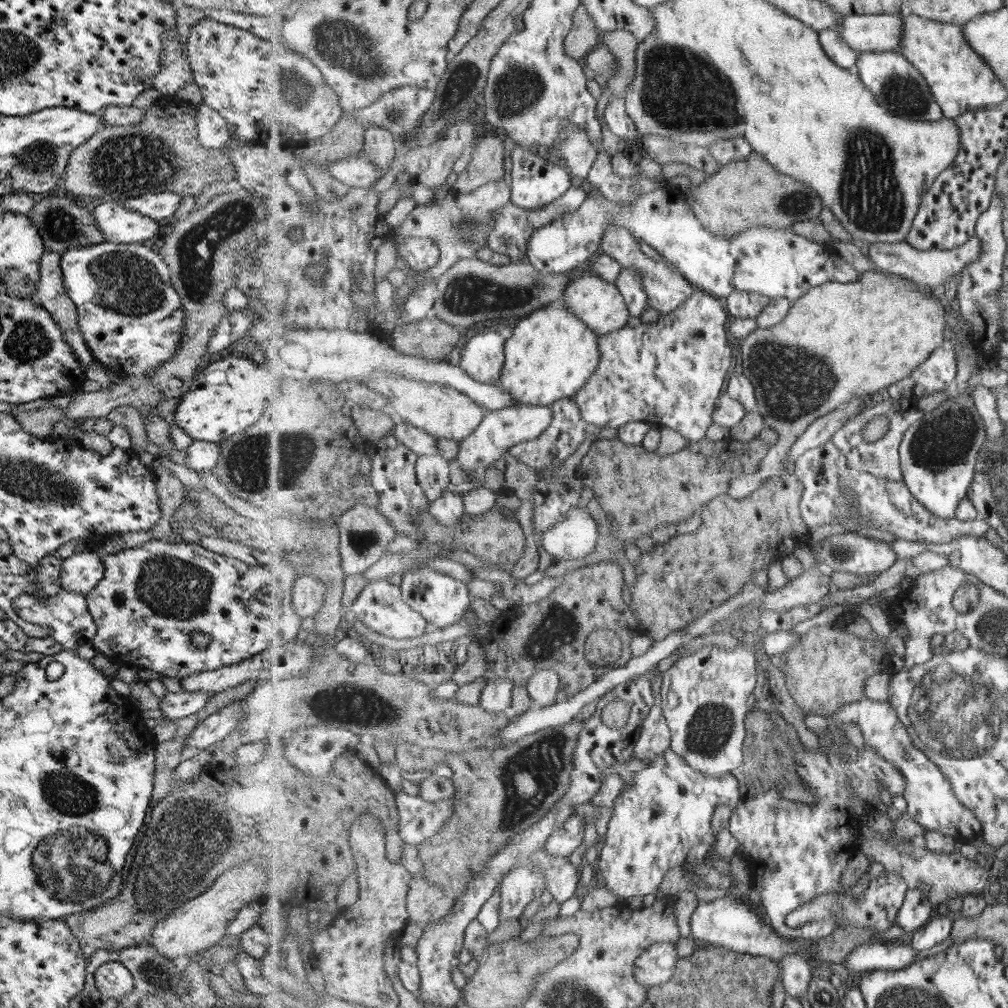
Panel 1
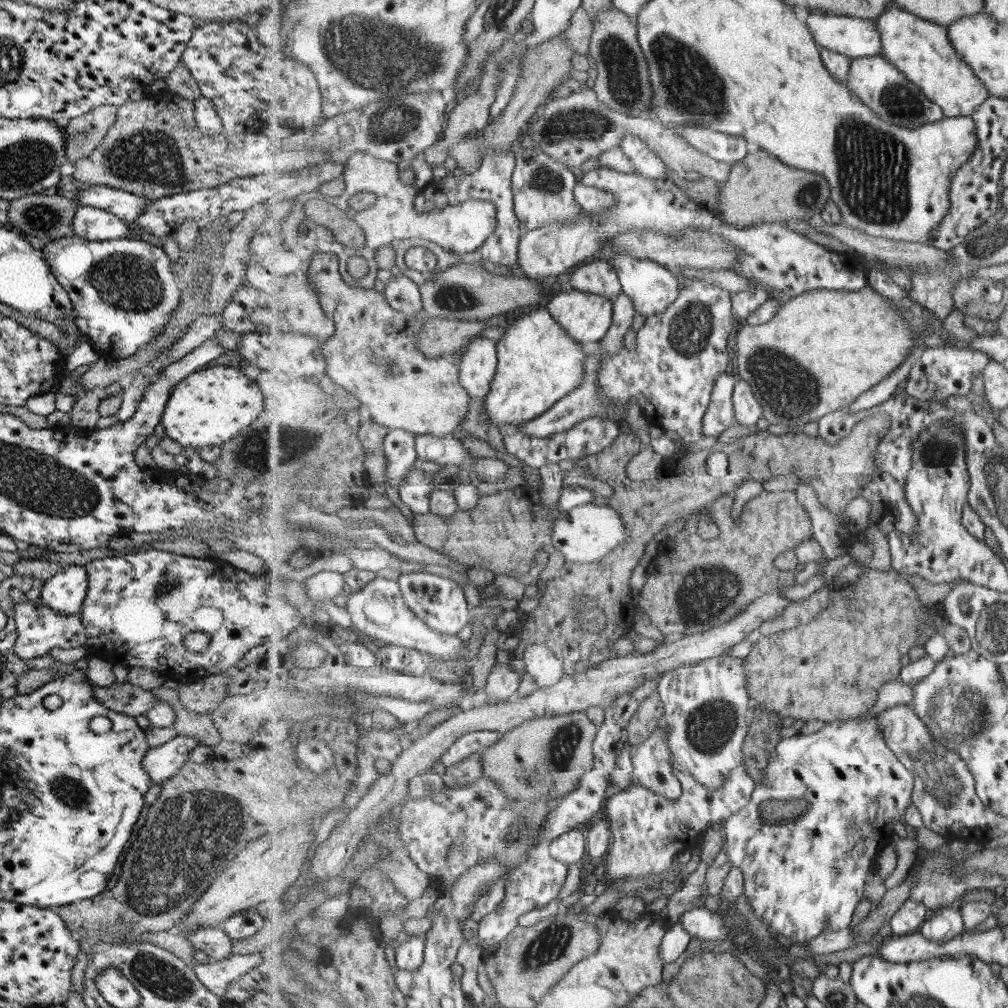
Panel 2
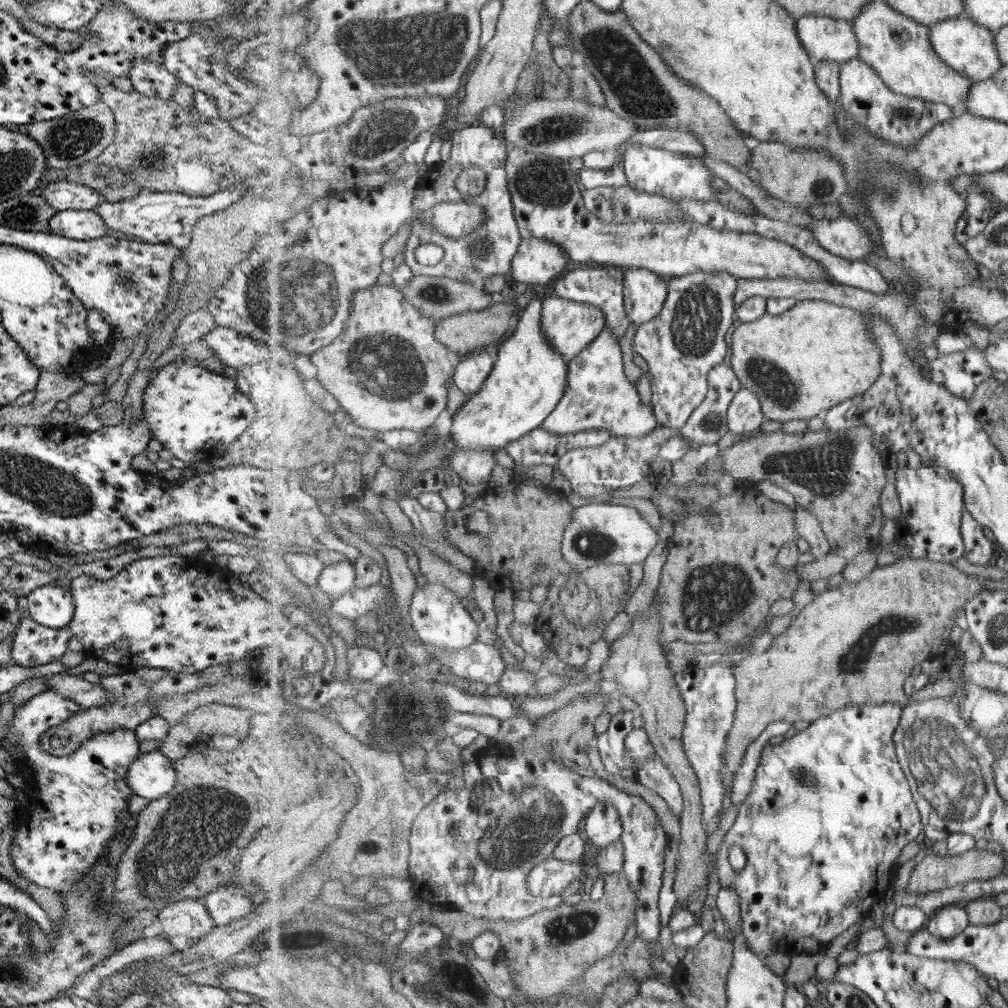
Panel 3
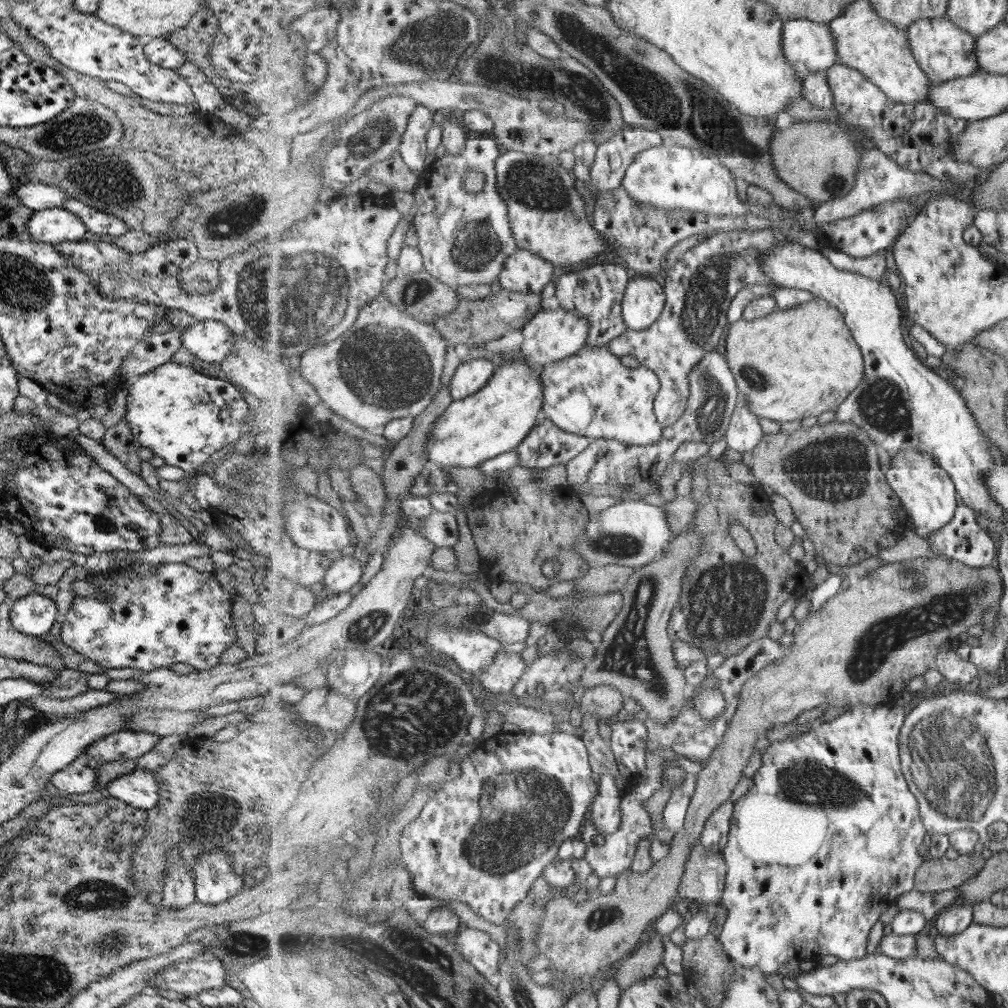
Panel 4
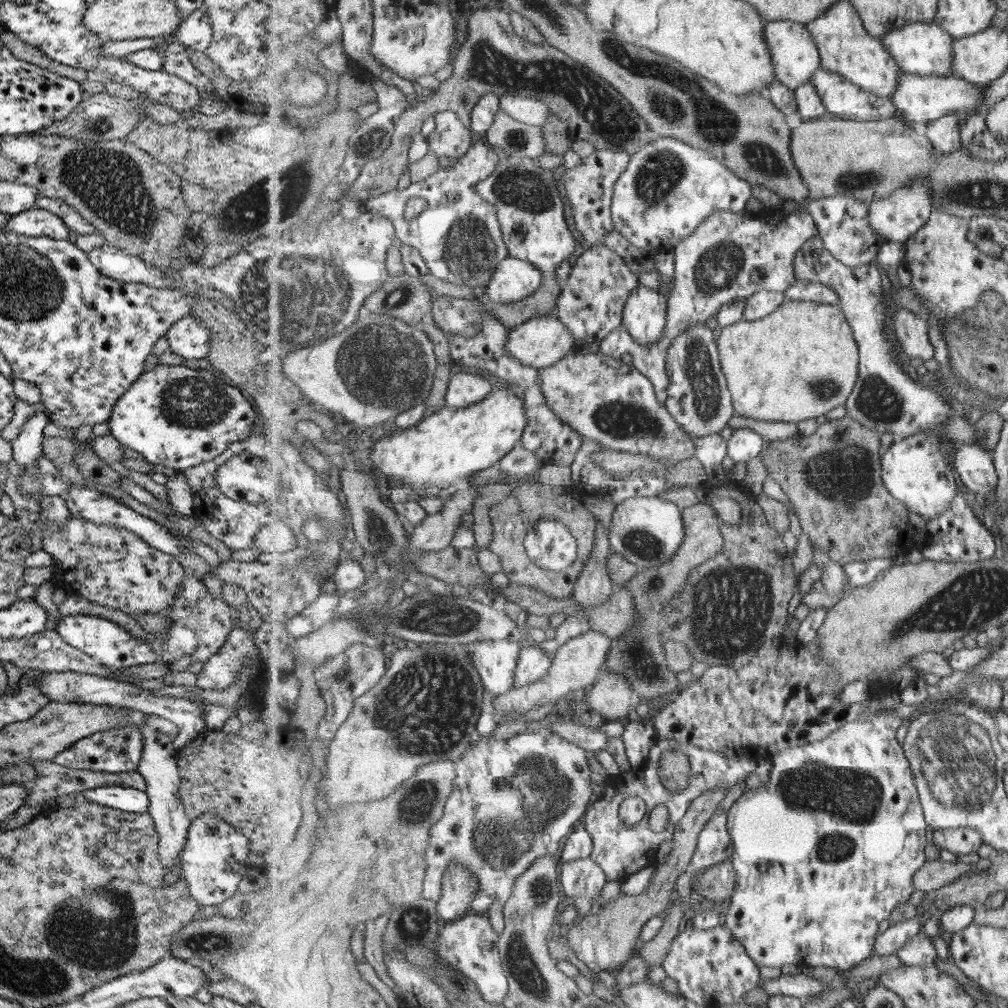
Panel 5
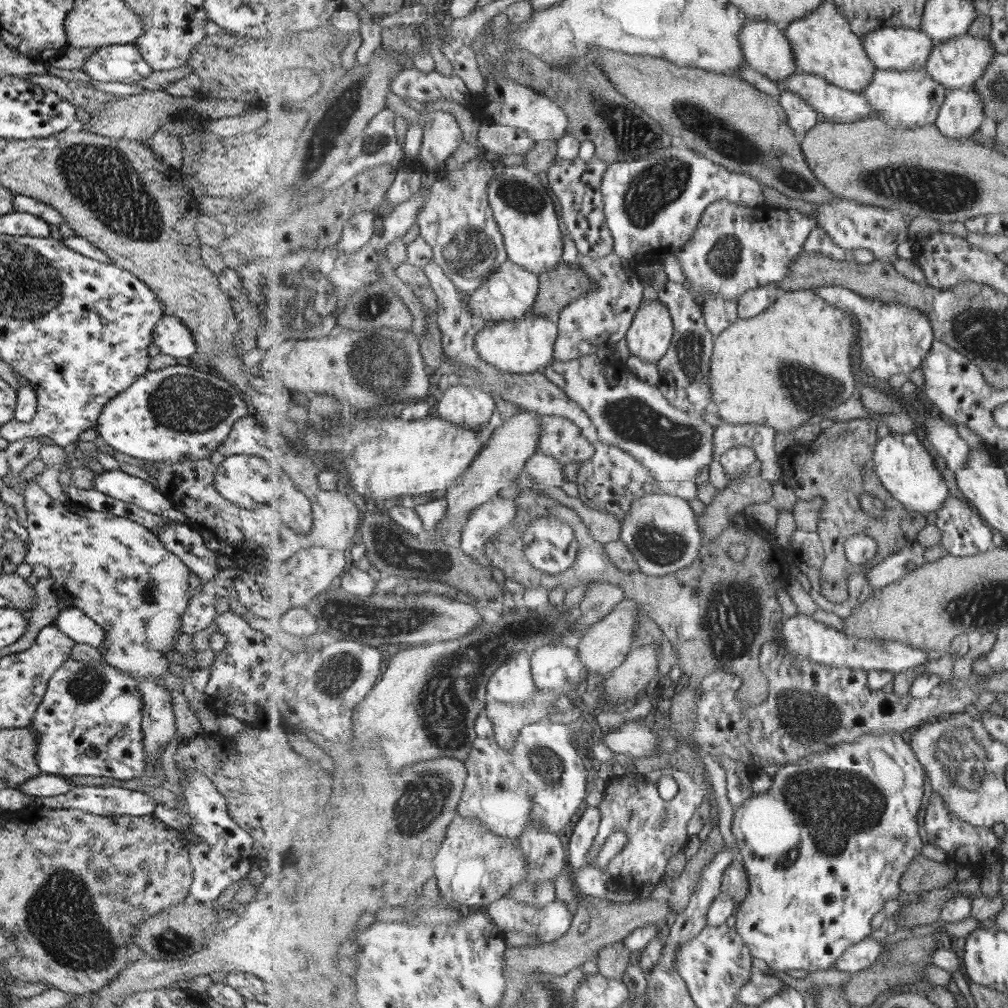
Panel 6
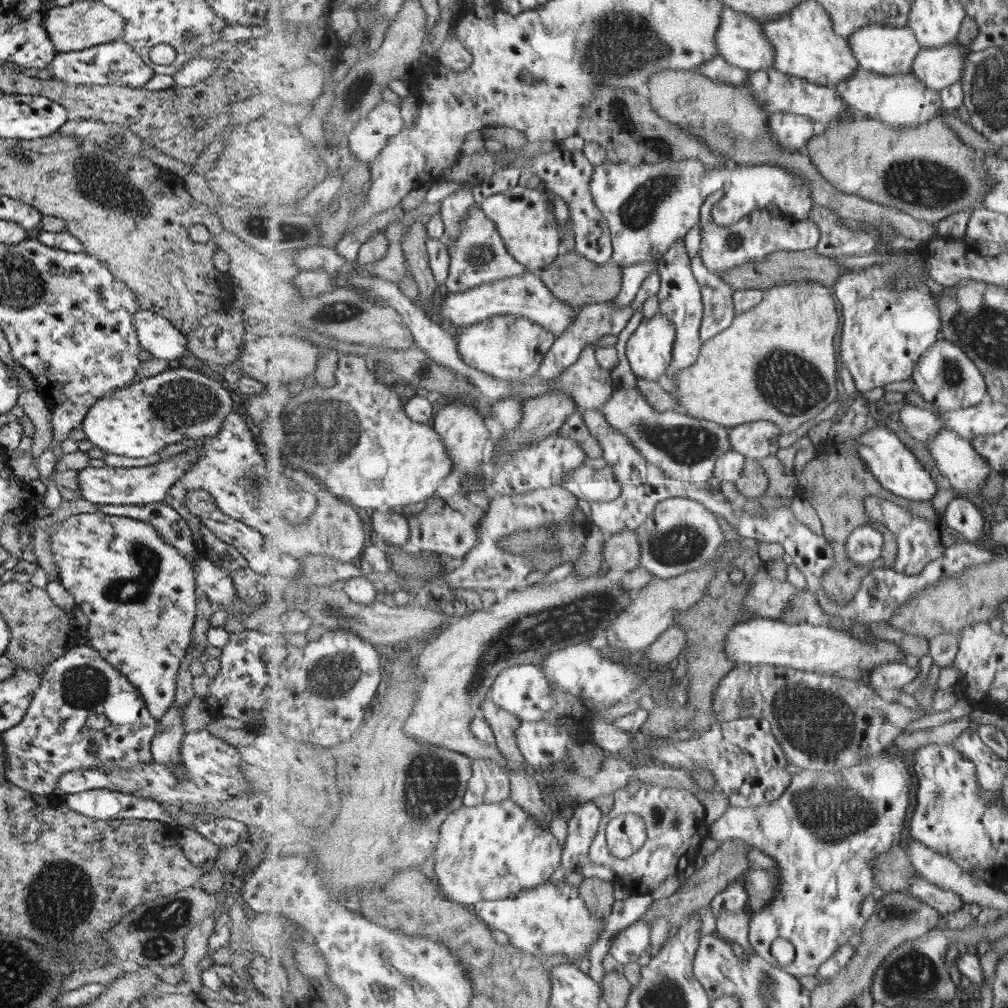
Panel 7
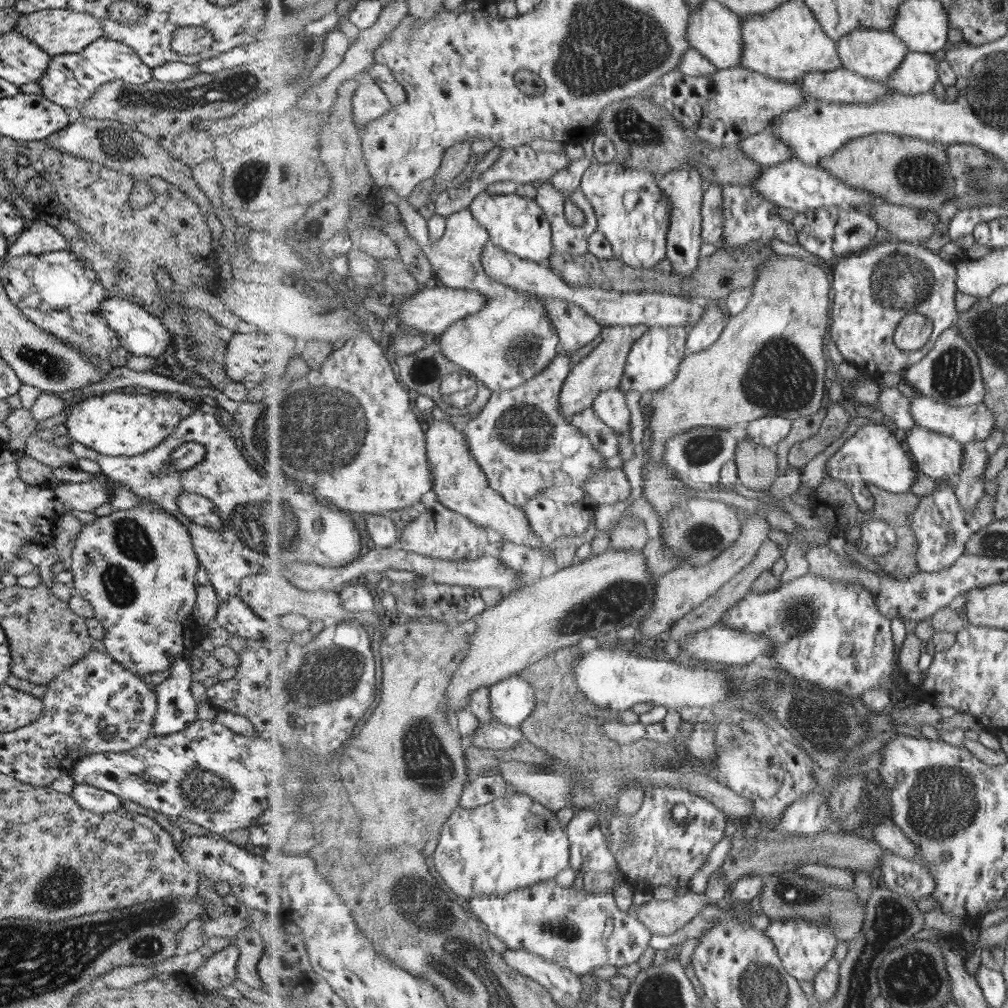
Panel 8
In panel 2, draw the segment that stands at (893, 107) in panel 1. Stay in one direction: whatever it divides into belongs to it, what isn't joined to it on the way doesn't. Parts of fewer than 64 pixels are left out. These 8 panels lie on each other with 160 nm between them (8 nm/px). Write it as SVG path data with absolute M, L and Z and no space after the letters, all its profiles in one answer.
M876 55L853 59L851 72L847 79L852 91L869 108L872 108L873 112L891 124L895 123L907 128L919 128L924 124L933 123L945 117L941 105L929 100L929 97L916 84L907 80L904 73L893 62L887 61L883 56Z

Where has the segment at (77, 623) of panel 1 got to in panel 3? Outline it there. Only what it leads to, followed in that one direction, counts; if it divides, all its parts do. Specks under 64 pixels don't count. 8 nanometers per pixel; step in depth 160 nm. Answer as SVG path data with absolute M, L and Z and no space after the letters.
M25 616L11 643L12 661L20 667L41 666L58 660L67 650L68 628L45 628Z

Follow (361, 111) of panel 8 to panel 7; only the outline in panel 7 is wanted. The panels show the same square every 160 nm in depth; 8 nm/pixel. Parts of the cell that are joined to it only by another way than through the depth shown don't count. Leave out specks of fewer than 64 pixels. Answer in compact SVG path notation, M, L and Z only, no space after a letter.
M381 99L370 113L352 128L350 147L358 161L372 166L378 159L388 138L396 136L404 127L398 107L390 101Z

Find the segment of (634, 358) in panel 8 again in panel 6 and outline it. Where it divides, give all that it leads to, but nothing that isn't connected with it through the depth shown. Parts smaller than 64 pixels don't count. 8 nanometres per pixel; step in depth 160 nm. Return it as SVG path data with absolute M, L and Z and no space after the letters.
M660 300L643 301L626 336L631 355L658 364L670 349L674 320Z

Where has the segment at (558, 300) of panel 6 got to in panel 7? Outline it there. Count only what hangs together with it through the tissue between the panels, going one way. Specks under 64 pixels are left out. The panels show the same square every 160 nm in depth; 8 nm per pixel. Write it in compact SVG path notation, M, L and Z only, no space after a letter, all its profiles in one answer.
M579 252L560 254L540 275L559 300L578 308L613 301L621 294L624 283L624 269L613 260L596 263Z

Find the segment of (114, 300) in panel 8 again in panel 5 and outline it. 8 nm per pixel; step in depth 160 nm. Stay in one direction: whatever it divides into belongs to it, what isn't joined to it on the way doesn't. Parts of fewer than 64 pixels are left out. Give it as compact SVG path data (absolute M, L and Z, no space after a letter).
M193 316L176 320L164 332L168 349L184 360L204 360L209 350L209 331Z

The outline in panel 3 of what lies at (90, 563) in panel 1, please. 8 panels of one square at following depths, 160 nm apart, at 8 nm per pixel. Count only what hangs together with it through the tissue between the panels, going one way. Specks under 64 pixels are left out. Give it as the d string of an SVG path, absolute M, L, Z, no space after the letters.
M56 583L38 586L27 594L26 603L27 616L45 628L64 628L73 614L73 601L67 584L64 587L59 587Z

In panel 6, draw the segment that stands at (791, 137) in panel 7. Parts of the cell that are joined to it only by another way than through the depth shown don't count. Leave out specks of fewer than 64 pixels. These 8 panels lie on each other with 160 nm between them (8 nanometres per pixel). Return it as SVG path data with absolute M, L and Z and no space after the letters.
M783 90L779 101L788 113L788 123L801 139L817 123L821 122L821 114L808 101L796 92Z

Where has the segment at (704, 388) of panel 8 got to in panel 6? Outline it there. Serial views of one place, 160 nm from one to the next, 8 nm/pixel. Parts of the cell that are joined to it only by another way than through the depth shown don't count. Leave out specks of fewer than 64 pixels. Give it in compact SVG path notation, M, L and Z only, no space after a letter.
M802 289L786 292L776 300L765 312L754 316L752 319L736 320L729 328L726 328L719 336L715 337L714 351L712 354L712 370L710 385L713 389L713 403L718 407L718 414L722 422L735 425L755 424L763 425L783 434L793 434L799 427L811 420L813 414L835 410L853 396L857 390L857 378L853 372L853 345L855 344L855 324L851 320L852 314L829 304L821 298L816 289Z

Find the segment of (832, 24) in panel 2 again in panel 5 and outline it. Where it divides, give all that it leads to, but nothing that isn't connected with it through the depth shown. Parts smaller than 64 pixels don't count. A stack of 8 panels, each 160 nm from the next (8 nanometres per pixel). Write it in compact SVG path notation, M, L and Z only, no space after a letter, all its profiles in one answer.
M789 20L770 22L766 25L764 36L769 45L769 53L773 54L776 80L780 80L793 90L809 83L822 68L823 63L821 63L821 50L817 49L817 42L811 36L806 24Z

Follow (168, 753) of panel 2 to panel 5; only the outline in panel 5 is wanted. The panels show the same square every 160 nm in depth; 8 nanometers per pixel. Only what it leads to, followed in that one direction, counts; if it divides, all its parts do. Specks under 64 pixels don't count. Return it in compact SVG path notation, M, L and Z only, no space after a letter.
M99 786L81 791L76 803L94 802L123 812L142 813L148 809L145 791L127 786Z

